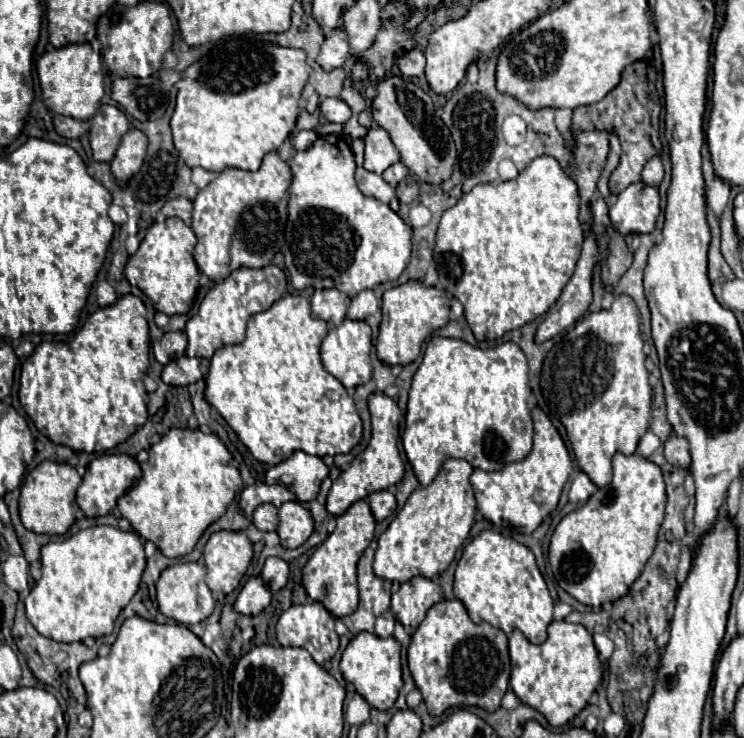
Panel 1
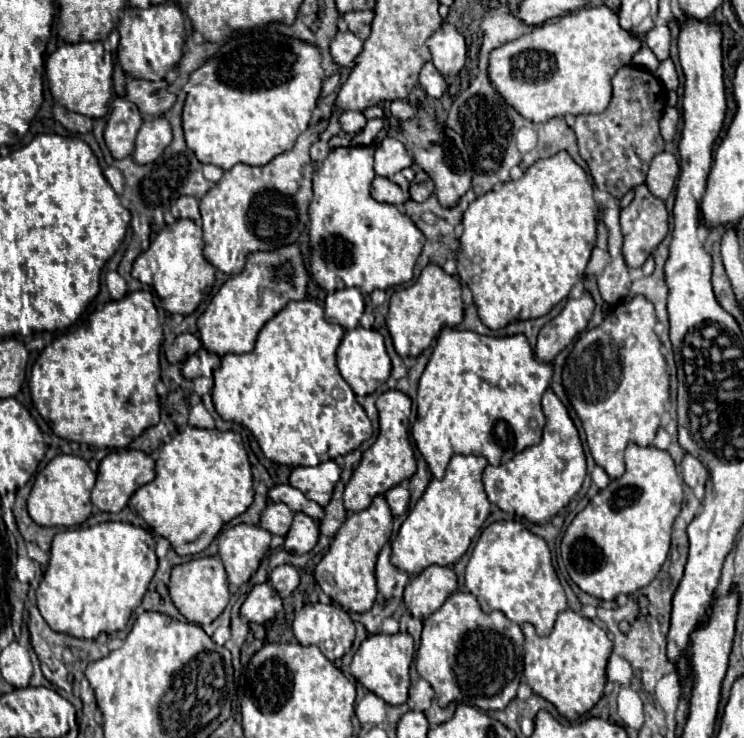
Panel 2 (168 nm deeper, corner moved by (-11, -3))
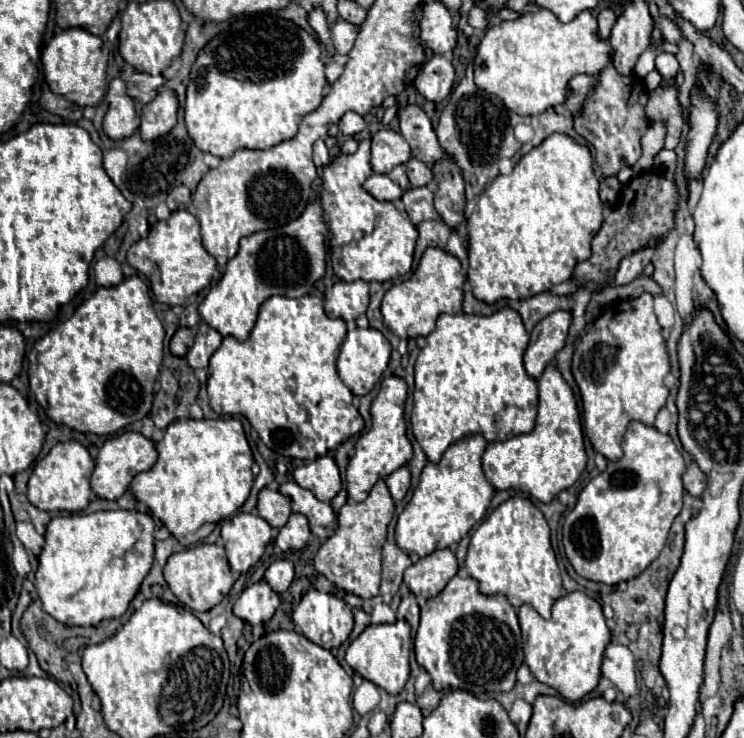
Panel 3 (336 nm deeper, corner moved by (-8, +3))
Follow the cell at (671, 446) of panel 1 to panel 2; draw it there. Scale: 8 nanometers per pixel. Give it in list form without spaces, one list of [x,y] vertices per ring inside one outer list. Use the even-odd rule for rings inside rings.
[[[686,454],[682,458],[682,464],[680,464],[680,474],[682,474],[682,480],[694,488],[696,484],[704,484],[706,478],[708,478],[708,470],[704,468],[704,464],[692,456],[692,454]]]

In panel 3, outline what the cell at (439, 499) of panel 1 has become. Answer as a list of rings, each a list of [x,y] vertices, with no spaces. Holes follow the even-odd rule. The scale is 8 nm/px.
[[[471,434],[453,442],[437,464],[427,462],[421,472],[421,480],[395,526],[397,544],[407,554],[417,552],[423,558],[437,548],[455,546],[477,522],[481,522],[495,492],[481,468],[485,448],[485,438],[481,434]]]

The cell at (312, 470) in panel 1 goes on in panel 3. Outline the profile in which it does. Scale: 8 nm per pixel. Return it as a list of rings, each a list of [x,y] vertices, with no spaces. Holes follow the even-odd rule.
[[[323,456],[317,458],[311,464],[299,466],[293,474],[295,482],[301,488],[307,488],[315,494],[317,500],[329,502],[337,496],[337,492],[341,490],[341,478],[339,478],[339,468],[335,464],[333,458]]]

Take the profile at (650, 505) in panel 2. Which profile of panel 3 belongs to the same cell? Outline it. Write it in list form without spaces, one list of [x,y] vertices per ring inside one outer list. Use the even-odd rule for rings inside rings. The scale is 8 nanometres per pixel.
[[[629,422],[621,446],[623,458],[609,462],[607,468],[581,490],[575,508],[567,514],[563,524],[563,546],[569,562],[583,578],[603,584],[631,580],[659,556],[667,542],[669,528],[683,508],[685,494],[681,482],[685,460],[669,434],[661,434],[655,426],[647,426],[643,422]]]

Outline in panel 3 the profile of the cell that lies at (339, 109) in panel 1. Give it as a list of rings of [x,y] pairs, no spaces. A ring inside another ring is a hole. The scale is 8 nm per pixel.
[[[347,112],[347,114],[341,118],[341,122],[339,122],[339,130],[341,130],[345,136],[355,136],[355,134],[363,132],[365,126],[367,126],[365,120],[363,120],[359,114],[355,114],[355,112]]]

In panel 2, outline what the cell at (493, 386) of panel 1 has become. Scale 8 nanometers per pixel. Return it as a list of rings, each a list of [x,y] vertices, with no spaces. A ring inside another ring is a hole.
[[[444,328],[438,336],[430,362],[420,378],[418,388],[418,418],[412,426],[412,438],[416,448],[424,456],[432,476],[436,480],[444,478],[444,470],[454,454],[482,456],[492,466],[502,466],[510,462],[522,450],[536,446],[542,440],[544,414],[540,398],[550,386],[554,367],[550,363],[536,362],[532,348],[524,334],[492,338],[480,336],[476,332],[458,332]]]

